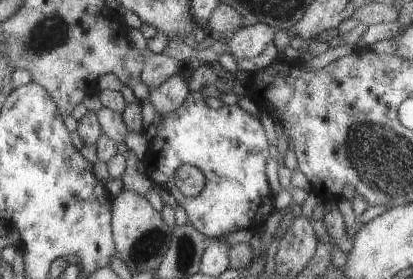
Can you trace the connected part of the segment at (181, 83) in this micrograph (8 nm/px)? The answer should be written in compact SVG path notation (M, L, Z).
M175 73L164 83L148 91L145 99L153 105L157 114L166 115L183 104L189 91L185 80L178 73Z

